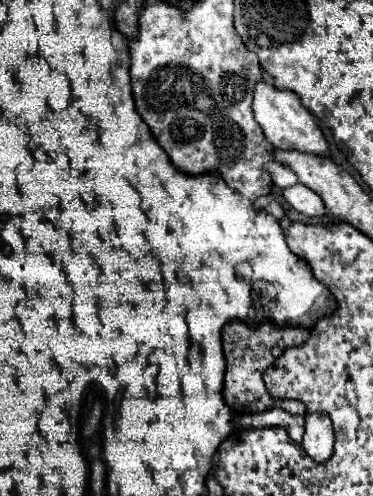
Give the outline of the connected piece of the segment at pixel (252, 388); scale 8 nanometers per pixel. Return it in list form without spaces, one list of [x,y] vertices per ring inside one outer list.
[[[230,322],[222,330],[224,340],[224,356],[226,356],[226,378],[224,378],[224,398],[228,406],[238,414],[248,412],[264,412],[270,408],[282,408],[288,414],[306,414],[306,406],[298,400],[276,400],[270,394],[266,394],[262,374],[264,370],[284,354],[286,348],[304,344],[308,340],[310,332],[292,328],[292,326],[272,326],[272,322],[262,322],[256,328],[246,326],[244,322]]]

